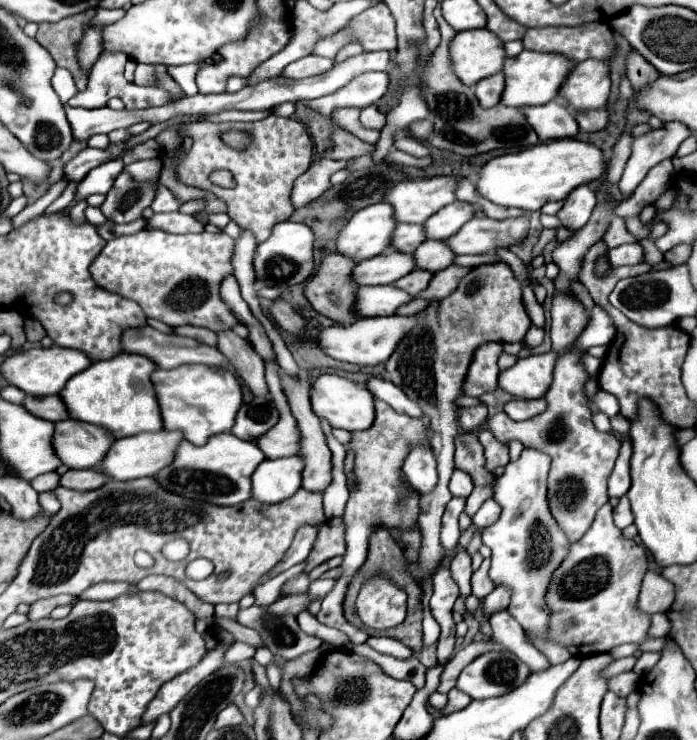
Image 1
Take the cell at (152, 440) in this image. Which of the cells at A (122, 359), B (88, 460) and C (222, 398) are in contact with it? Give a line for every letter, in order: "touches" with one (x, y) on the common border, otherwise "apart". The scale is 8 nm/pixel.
A: touches (138, 433)
B: touches (107, 452)
C: touches (176, 429)

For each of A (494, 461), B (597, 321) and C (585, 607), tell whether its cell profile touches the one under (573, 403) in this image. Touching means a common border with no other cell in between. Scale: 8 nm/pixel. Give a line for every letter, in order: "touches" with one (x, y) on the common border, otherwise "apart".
A: touches (495, 437)
B: touches (581, 333)
C: touches (591, 524)

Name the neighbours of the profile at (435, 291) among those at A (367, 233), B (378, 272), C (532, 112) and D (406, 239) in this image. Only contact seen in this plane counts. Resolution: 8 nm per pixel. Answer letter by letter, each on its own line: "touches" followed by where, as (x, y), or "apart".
A: apart
B: apart
C: apart
D: apart

